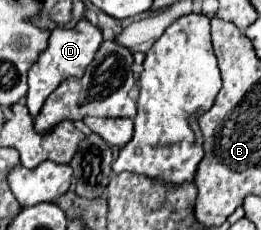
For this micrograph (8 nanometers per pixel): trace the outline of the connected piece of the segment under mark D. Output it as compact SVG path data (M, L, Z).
M81 20L75 28L57 28L49 36L49 46L41 54L41 58L29 70L29 92L27 92L27 108L31 116L37 116L47 100L47 96L65 80L65 78L81 78L85 68L91 64L97 48L101 46L101 30L97 30L89 20Z

